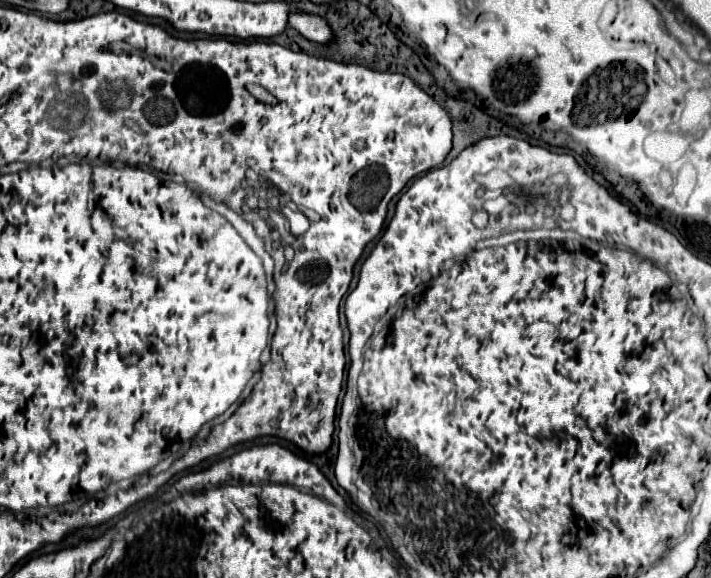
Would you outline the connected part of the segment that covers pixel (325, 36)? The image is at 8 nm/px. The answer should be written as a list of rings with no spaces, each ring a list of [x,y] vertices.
[[[294,12],[294,16],[290,16],[290,26],[296,28],[302,36],[306,36],[312,42],[318,42],[318,44],[332,44],[334,42],[332,28],[320,16],[312,16],[306,12]]]

